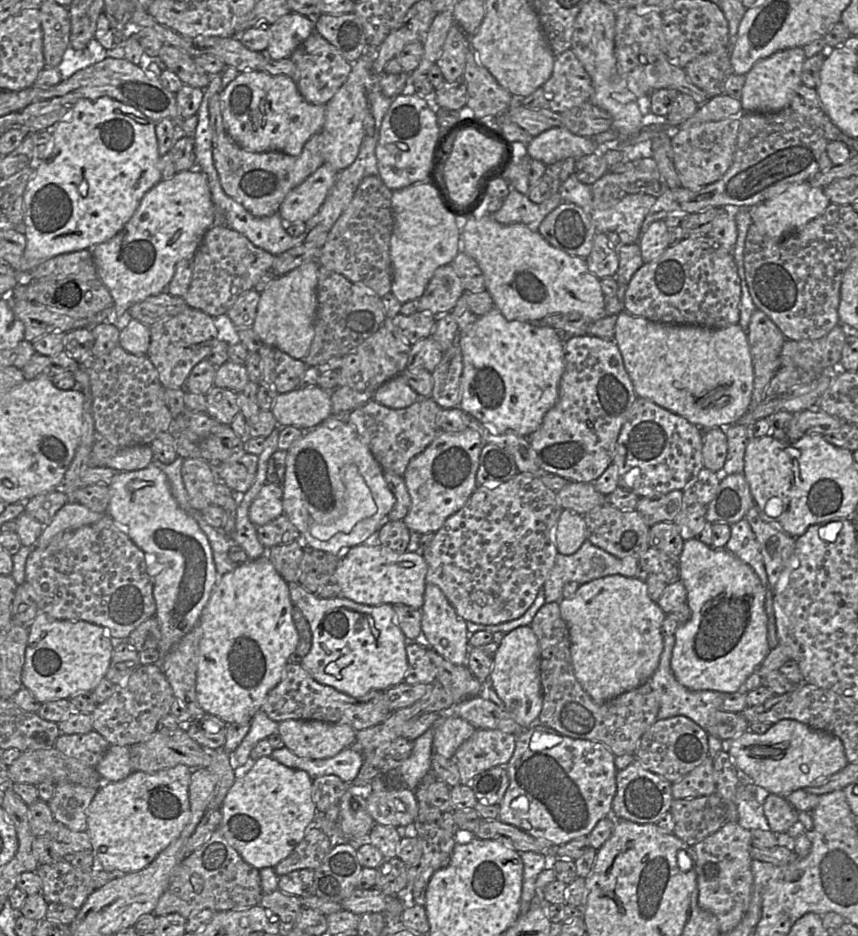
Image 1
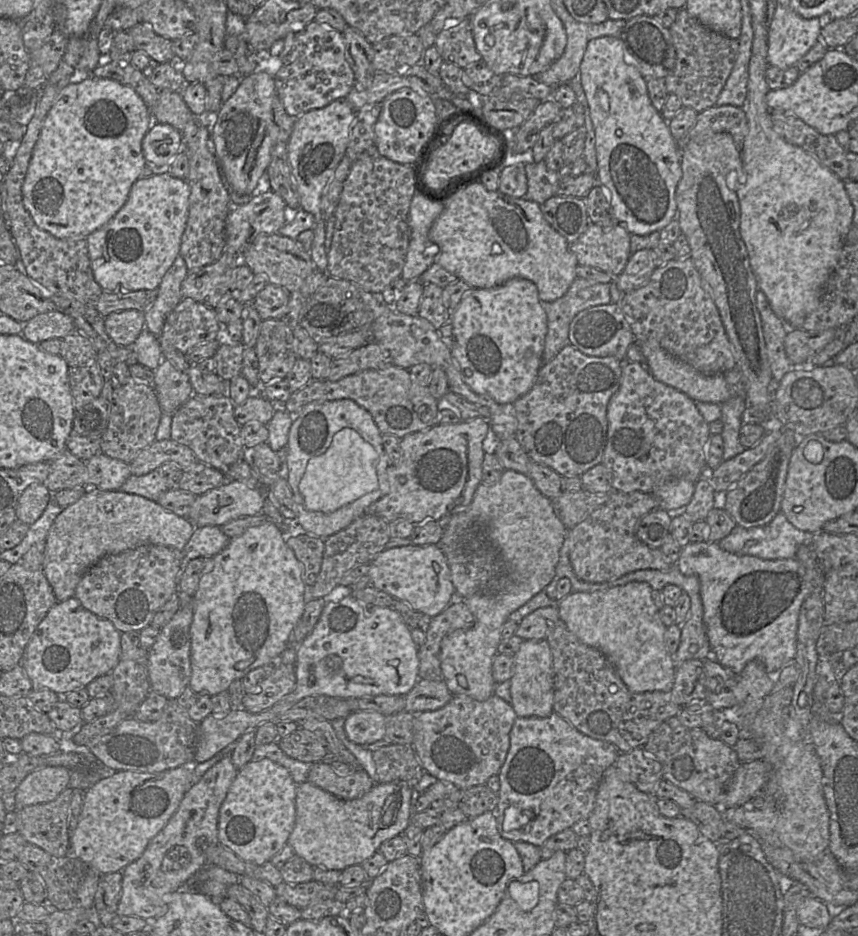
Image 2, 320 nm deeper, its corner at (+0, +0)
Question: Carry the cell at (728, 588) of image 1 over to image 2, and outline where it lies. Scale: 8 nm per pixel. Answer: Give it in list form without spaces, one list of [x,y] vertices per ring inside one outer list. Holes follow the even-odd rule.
[[[702,541],[696,543],[690,542],[683,547],[675,566],[683,575],[695,575],[700,581],[700,596],[703,605],[703,621],[711,648],[711,657],[719,662],[722,666],[730,670],[733,674],[739,675],[747,663],[753,660],[759,660],[764,664],[765,669],[769,674],[777,674],[786,664],[789,662],[795,662],[800,608],[805,599],[815,589],[815,586],[812,585],[812,581],[810,581],[810,576],[808,576],[806,568],[795,557],[788,559],[764,560],[755,556],[729,553],[723,550],[717,542]]]

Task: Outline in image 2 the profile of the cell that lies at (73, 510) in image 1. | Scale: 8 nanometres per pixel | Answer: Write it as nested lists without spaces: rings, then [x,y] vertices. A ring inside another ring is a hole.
[[[89,488],[78,501],[65,507],[55,518],[45,539],[42,569],[53,588],[56,599],[62,602],[75,597],[75,590],[82,576],[103,557],[149,544],[165,545],[182,554],[195,528],[188,518],[167,511],[156,501],[143,496],[119,490],[103,491]]]

